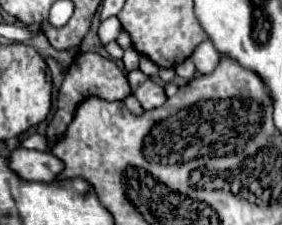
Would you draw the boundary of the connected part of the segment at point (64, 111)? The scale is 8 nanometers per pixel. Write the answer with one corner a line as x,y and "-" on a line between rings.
75,53
73,59
75,61
71,63
69,71
65,73
63,85
59,89
59,95
57,95
57,111
47,125
49,139
59,139
63,135
65,127
69,125
69,121
73,117
73,107
77,107
77,103
81,99
85,99
85,95
97,95
97,97
107,99
107,101
117,101
117,99
125,99
125,95
131,93
125,75
121,73
121,69
113,61
107,61
97,53

